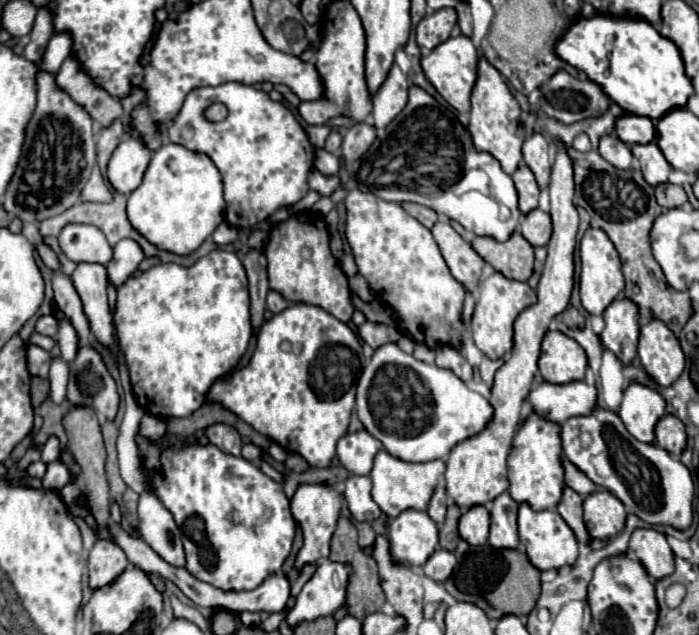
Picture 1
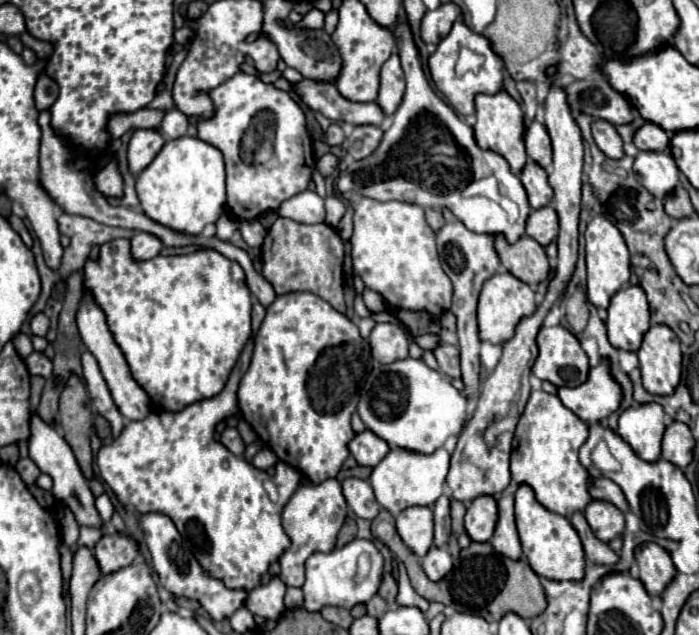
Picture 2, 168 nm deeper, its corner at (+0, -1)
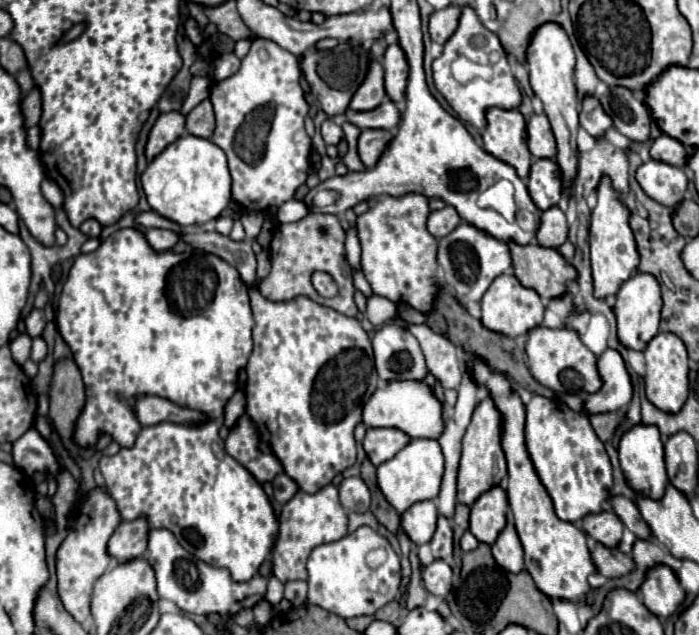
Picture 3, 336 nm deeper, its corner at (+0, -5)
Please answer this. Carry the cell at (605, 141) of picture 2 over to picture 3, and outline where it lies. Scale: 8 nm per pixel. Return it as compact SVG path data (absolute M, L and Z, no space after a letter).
M586 97L580 111L580 125L592 135L592 137L604 137L612 127L612 119L600 109L600 101L596 97Z

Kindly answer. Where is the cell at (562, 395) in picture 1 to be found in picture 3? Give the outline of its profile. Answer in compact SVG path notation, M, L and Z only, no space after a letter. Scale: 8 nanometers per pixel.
M606 349L598 357L598 373L602 379L602 387L600 391L588 393L584 397L584 413L600 415L622 411L632 399L632 383L620 353L614 349Z

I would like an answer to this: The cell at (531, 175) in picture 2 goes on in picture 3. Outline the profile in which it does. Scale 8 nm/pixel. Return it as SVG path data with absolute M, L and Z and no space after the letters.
M534 161L528 175L528 191L538 209L546 211L556 205L562 195L558 165L554 161Z

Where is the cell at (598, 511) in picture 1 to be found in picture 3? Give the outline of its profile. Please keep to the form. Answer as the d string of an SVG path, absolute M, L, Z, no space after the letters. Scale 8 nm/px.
M614 511L592 513L592 515L586 515L582 521L584 521L584 525L582 525L584 531L598 543L602 543L606 547L616 547L620 543L624 525Z

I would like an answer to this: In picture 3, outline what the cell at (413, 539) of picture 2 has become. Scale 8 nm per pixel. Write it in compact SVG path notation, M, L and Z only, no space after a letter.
M420 501L420 505L412 505L412 509L402 513L402 529L410 541L420 547L424 543L430 543L436 529L436 519L436 505L432 501Z

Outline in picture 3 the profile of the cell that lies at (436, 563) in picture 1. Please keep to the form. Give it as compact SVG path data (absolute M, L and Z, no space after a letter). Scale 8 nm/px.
M442 559L432 561L424 569L422 579L424 579L426 591L432 593L432 595L438 595L438 597L444 597L453 588L453 571L450 569L450 565L446 561L442 561Z

